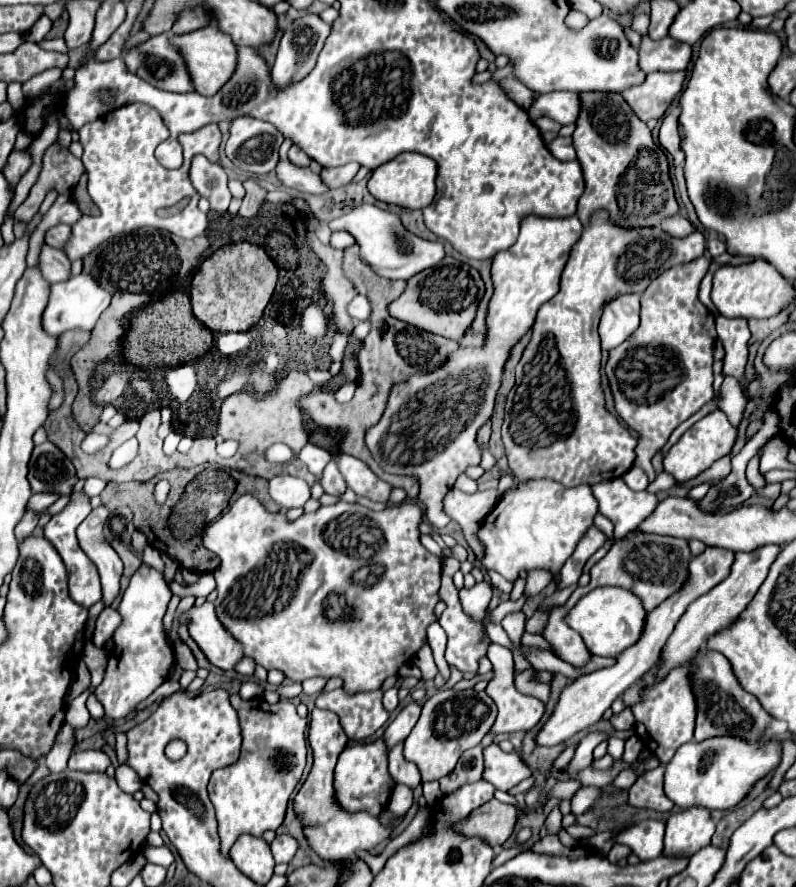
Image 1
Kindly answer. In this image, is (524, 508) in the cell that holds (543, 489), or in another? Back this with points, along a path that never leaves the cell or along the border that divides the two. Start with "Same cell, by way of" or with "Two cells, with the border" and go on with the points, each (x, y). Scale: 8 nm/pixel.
Same cell, by way of (526, 509)

